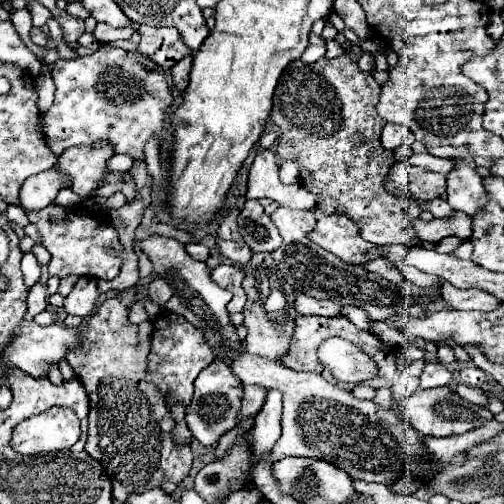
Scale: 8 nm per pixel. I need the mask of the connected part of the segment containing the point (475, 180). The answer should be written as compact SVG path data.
M456 164L454 172L448 176L448 204L452 210L464 212L466 216L478 216L488 204L488 194L482 178L472 166Z

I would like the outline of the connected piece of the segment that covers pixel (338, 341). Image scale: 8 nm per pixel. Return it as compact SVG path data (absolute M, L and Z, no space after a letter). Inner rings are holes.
M328 338L318 350L320 362L332 372L332 376L340 382L360 384L376 376L376 366L372 358L364 352L356 350L350 342L342 338Z

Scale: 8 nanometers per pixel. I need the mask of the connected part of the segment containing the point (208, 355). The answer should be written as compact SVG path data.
M168 310L160 312L154 320L154 334L152 334L152 354L148 358L150 362L150 374L148 380L156 382L164 396L170 392L176 398L182 398L184 404L190 402L194 392L194 380L200 370L204 370L214 360L214 354L210 346L204 340L204 334L200 328L192 326L184 316L172 314Z

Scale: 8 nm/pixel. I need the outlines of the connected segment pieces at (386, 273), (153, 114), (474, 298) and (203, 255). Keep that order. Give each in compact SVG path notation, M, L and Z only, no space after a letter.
M374 258L374 260L366 262L362 268L364 270L370 270L370 272L376 272L376 274L380 274L380 276L384 276L390 282L396 282L396 284L404 280L402 274L400 274L400 270L388 258Z
M104 44L88 56L56 60L52 74L56 98L44 114L44 136L54 154L70 146L104 142L114 154L128 154L134 162L144 162L144 146L150 138L166 142L166 110L174 100L172 88L164 72L146 70L134 54Z
M444 282L442 286L442 302L454 310L484 310L484 312L494 310L494 306L500 304L496 296L484 290L458 290L448 282Z
M186 244L186 252L192 256L192 258L196 258L196 260L206 260L208 258L208 254L210 254L210 250L208 250L208 246L204 246L204 244Z

